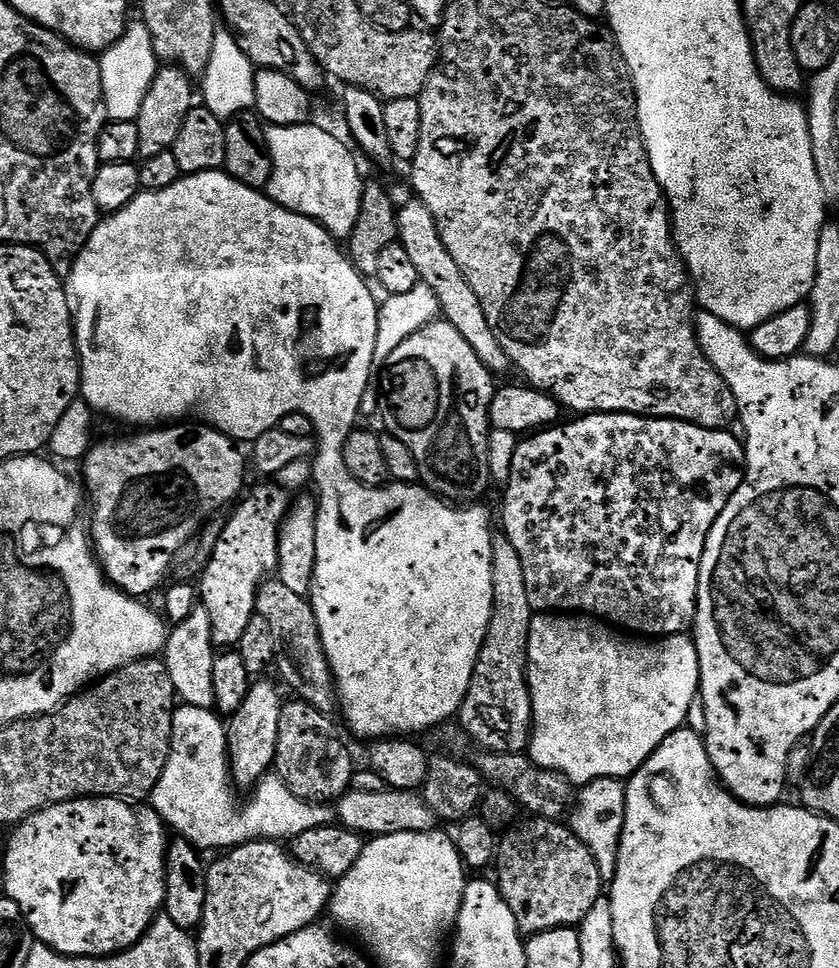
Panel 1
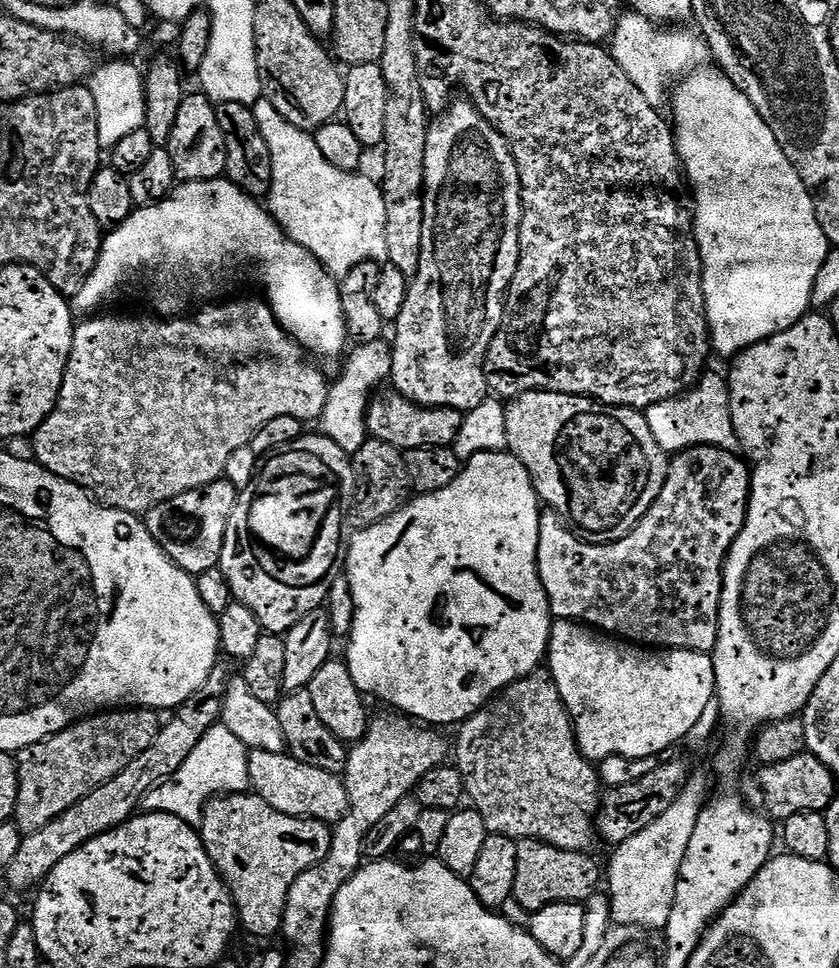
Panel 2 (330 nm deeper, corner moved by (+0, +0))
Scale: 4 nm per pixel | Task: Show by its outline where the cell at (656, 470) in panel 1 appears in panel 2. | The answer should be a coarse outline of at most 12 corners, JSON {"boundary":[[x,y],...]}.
{"boundary":[[688,448],[621,540],[541,515],[556,620],[711,653],[748,517],[736,452]]}

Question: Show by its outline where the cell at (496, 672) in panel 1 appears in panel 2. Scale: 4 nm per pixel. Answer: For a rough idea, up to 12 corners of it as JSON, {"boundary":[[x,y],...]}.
{"boundary":[[547,667],[463,721],[489,833],[571,852],[602,795]]}

